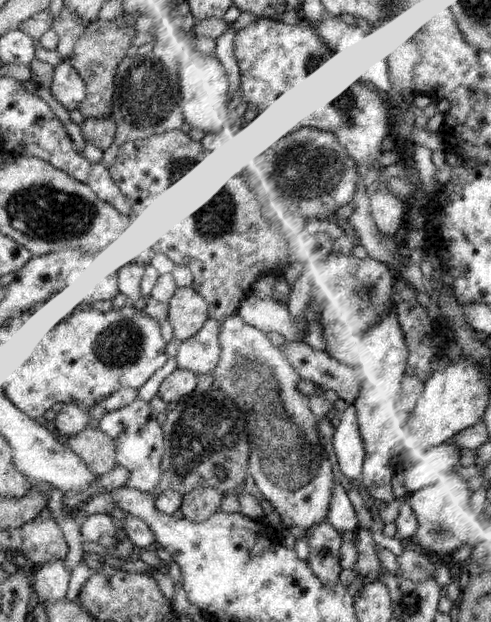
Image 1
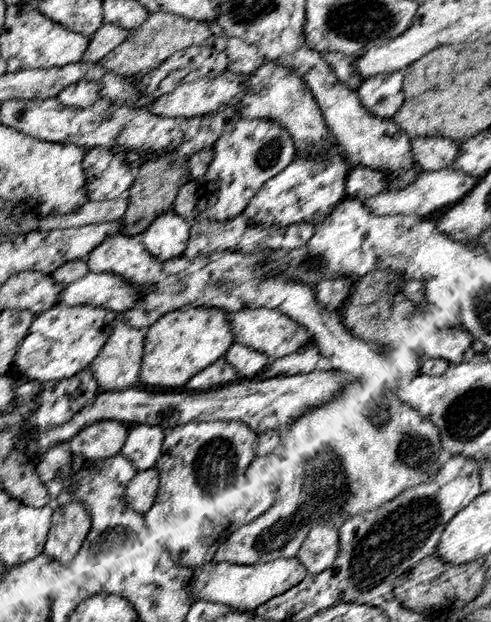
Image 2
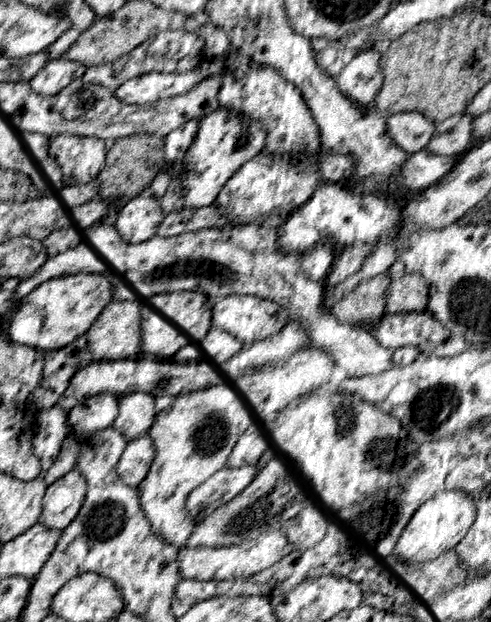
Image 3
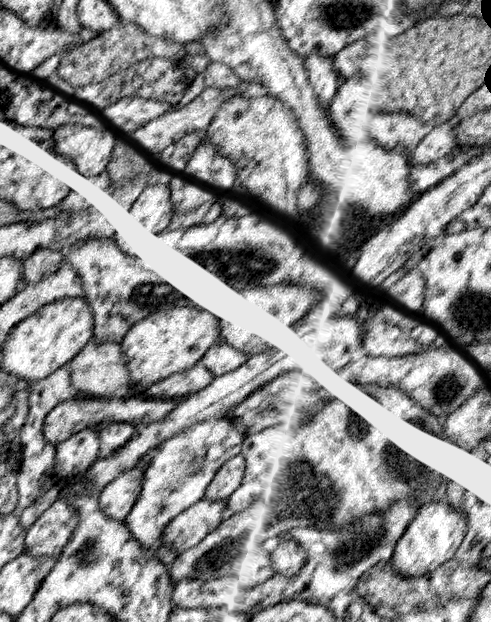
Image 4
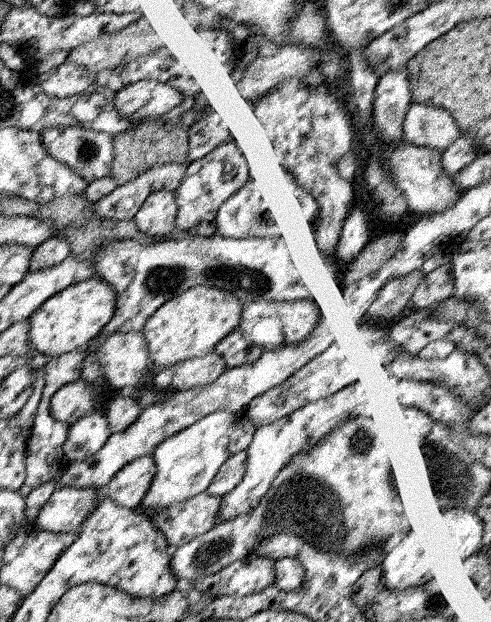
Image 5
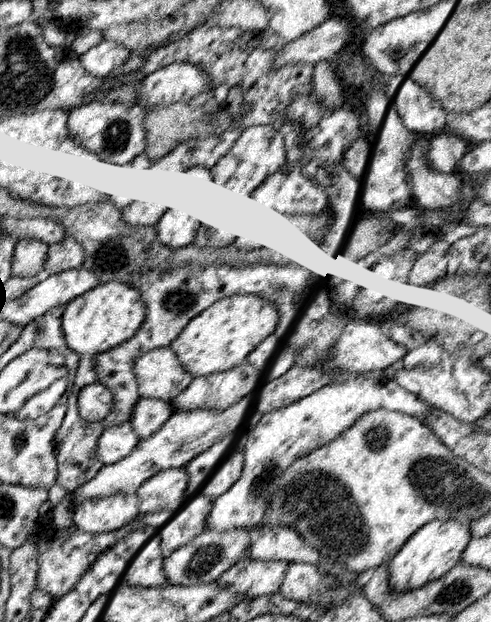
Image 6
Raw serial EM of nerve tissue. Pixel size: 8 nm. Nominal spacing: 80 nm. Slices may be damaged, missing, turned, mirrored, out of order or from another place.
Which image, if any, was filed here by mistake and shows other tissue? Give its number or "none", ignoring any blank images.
1

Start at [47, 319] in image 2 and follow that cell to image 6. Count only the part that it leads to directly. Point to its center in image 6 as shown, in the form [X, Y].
[97, 320]

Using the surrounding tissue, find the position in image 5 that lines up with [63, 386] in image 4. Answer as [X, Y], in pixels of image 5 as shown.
[71, 369]

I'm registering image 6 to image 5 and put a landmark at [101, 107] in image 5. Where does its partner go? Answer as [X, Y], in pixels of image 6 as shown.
[137, 88]

